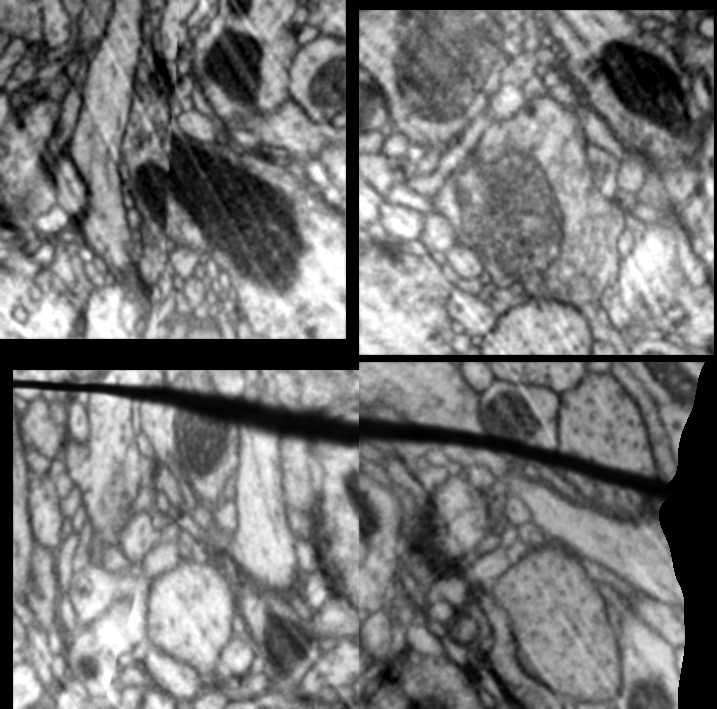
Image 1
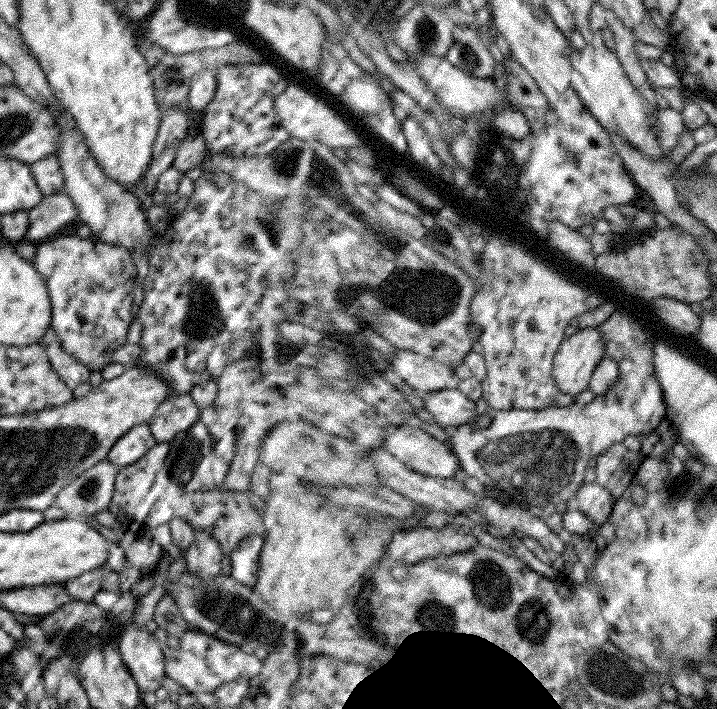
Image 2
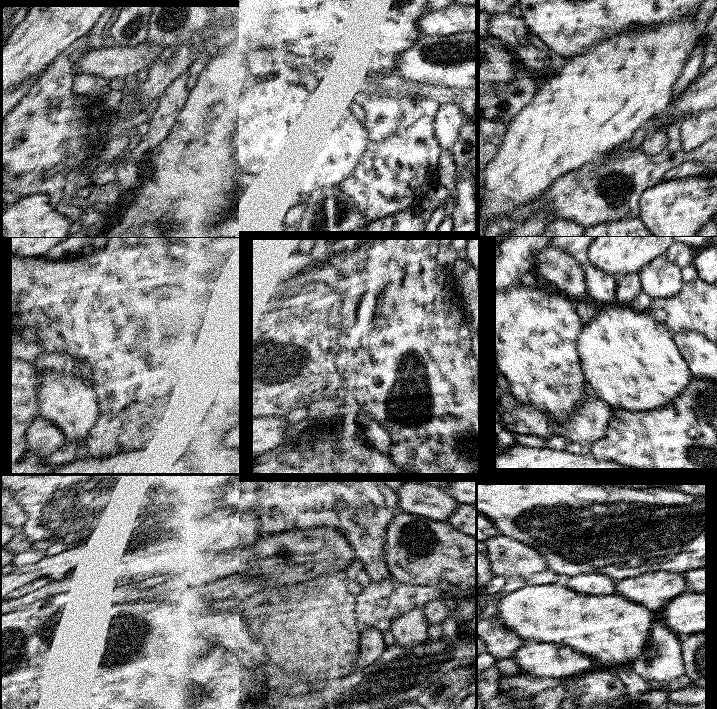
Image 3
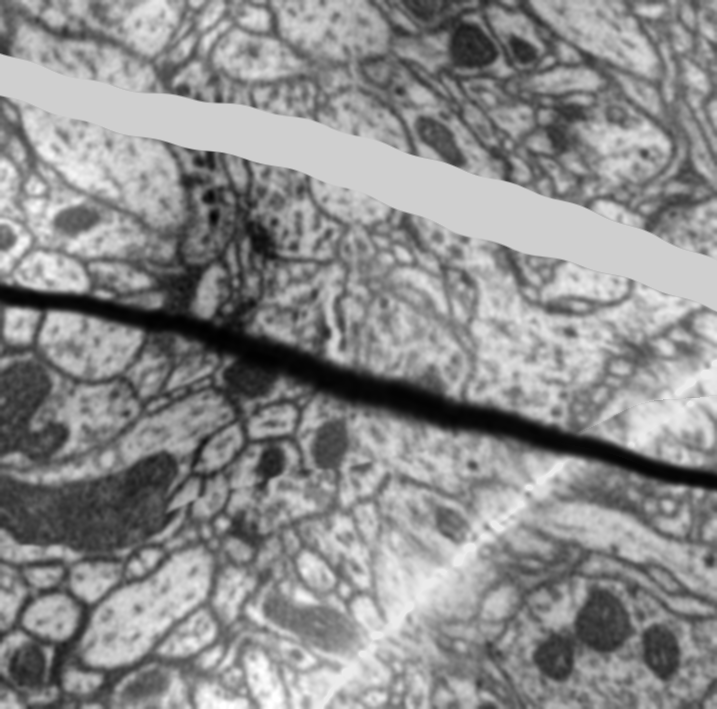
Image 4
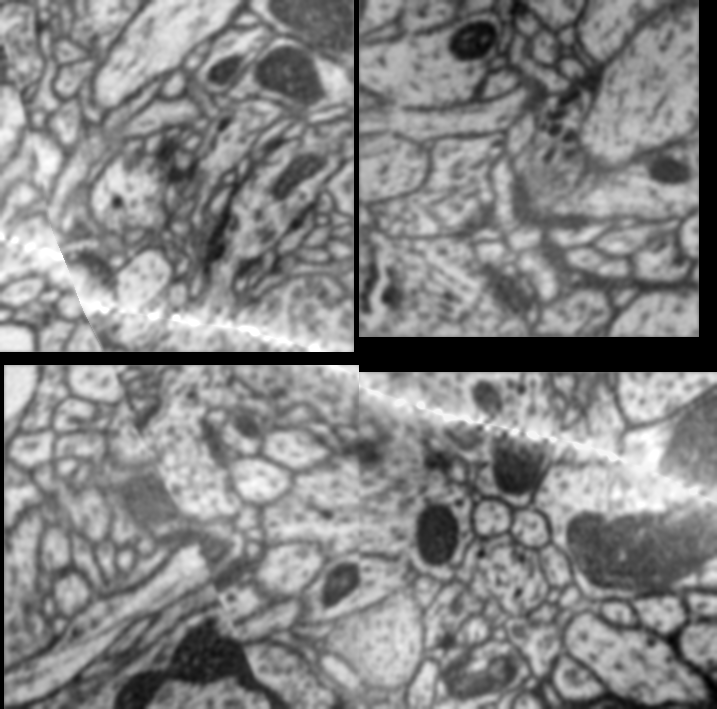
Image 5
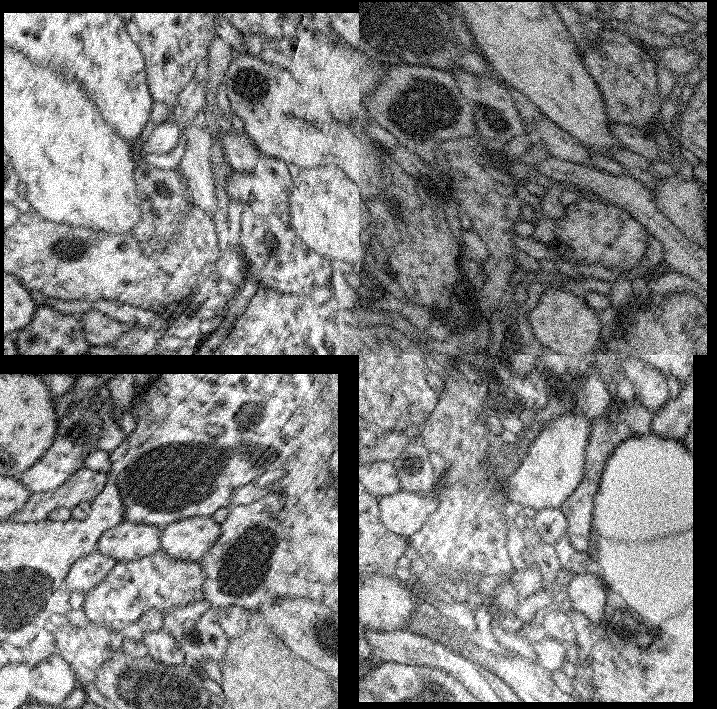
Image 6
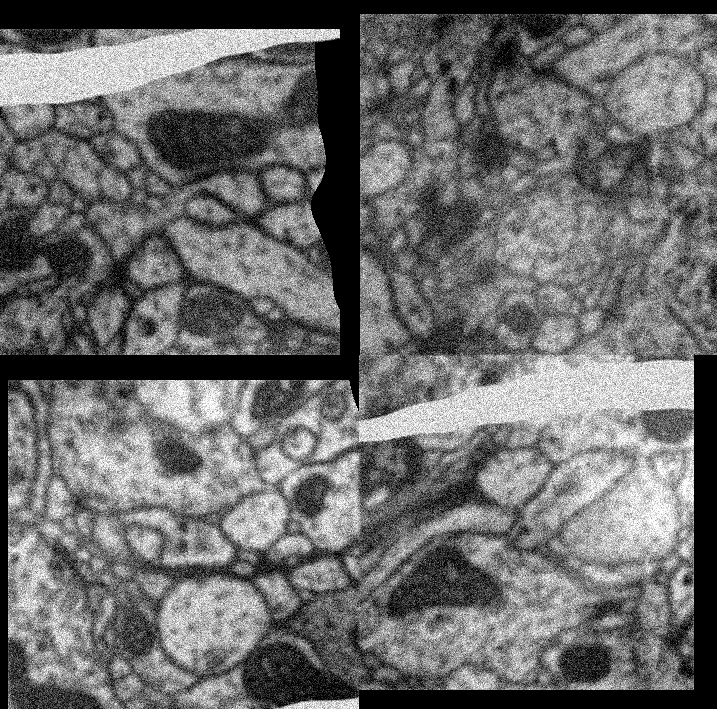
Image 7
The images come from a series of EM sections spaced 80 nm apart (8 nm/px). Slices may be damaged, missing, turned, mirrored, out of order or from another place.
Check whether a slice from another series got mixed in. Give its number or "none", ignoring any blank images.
1

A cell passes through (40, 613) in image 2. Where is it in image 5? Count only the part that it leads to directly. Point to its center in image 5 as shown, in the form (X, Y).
(574, 684)

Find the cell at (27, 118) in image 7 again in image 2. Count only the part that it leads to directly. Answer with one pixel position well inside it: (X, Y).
(173, 416)

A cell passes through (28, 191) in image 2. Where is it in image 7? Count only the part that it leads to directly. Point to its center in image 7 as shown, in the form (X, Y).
(252, 526)

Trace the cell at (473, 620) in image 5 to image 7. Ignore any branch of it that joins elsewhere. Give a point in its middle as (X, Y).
(46, 219)

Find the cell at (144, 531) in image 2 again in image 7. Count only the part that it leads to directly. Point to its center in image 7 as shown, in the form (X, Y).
(52, 156)

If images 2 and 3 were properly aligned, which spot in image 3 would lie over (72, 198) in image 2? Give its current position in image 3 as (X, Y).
(551, 251)

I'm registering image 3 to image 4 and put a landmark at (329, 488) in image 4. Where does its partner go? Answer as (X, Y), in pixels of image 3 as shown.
(394, 558)

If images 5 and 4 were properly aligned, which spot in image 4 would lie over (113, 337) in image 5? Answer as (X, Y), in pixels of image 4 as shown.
(614, 343)

